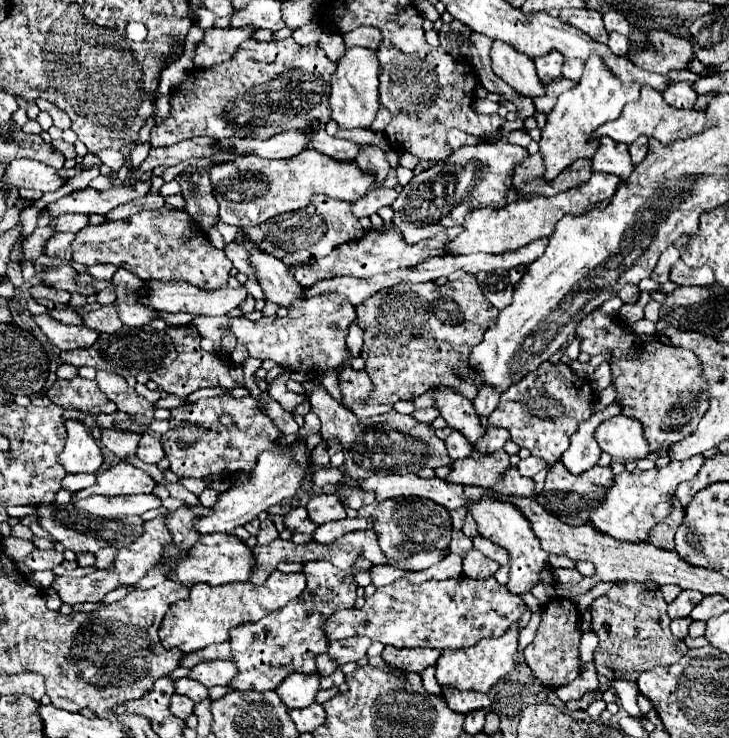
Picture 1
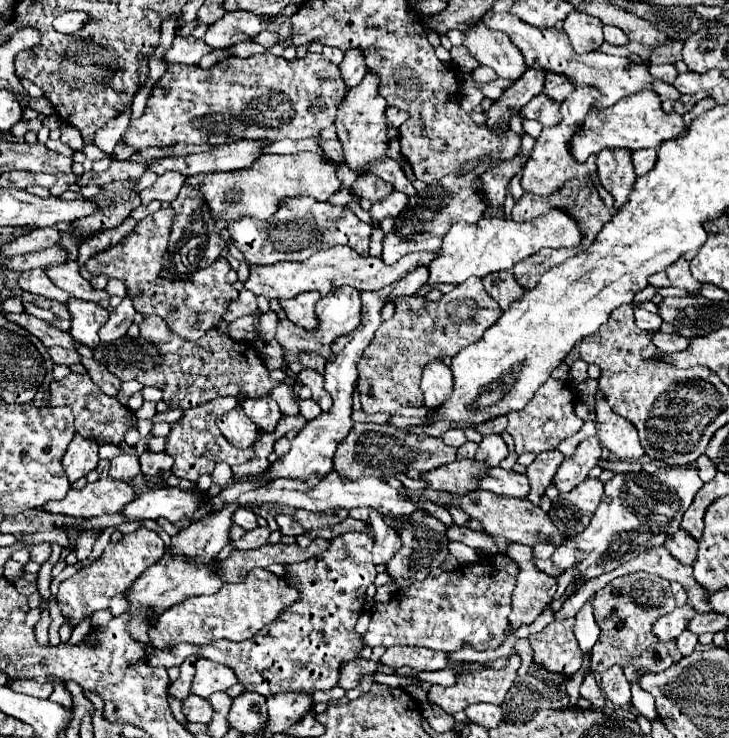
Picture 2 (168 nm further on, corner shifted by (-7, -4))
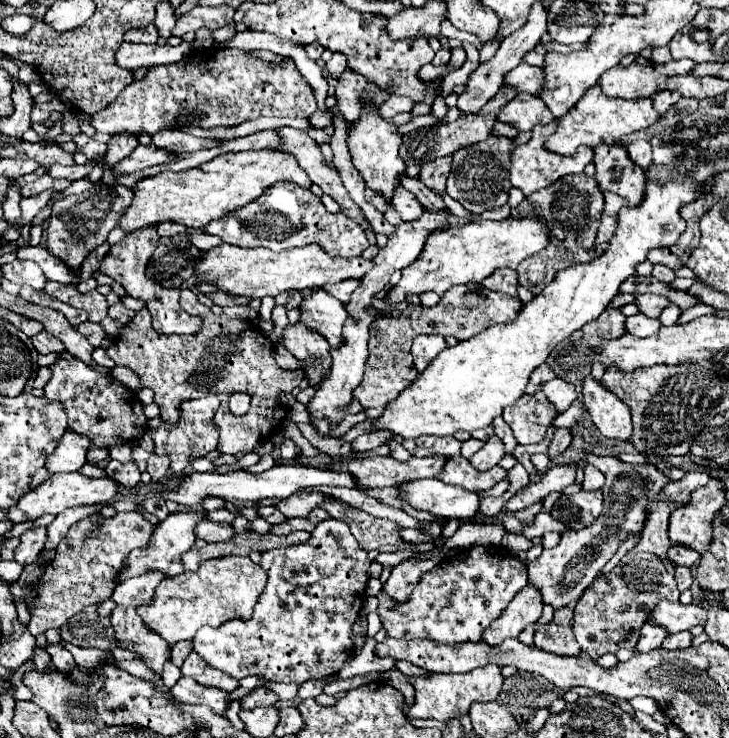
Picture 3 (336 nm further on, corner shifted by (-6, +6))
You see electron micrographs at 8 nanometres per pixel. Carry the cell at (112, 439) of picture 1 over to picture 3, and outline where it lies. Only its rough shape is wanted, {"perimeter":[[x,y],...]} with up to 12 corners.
{"perimeter":[[108,461],[104,471],[124,487],[140,483],[134,461]]}

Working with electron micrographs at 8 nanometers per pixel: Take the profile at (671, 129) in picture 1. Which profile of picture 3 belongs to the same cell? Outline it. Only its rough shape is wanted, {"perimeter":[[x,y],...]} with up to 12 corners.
{"perimeter":[[598,85],[562,117],[546,149],[574,155],[658,123],[652,99]]}

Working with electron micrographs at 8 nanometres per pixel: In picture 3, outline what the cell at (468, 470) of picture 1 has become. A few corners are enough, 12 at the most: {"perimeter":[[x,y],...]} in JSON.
{"perimeter":[[446,457],[354,459],[332,469],[360,487],[392,487],[442,473]]}

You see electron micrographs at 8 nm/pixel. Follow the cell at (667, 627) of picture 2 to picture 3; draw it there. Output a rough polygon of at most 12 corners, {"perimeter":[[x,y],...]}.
{"perimeter":[[644,623],[640,629],[638,653],[660,647],[666,629]]}

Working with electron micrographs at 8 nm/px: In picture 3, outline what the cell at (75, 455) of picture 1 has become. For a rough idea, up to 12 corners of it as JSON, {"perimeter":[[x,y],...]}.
{"perimeter":[[66,431],[46,459],[50,473],[72,473],[86,463],[90,439]]}

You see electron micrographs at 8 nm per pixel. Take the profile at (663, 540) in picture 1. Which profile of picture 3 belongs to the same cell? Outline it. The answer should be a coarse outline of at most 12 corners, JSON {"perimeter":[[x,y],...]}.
{"perimeter":[[672,545],[668,557],[676,565],[692,567],[698,563],[700,553]]}

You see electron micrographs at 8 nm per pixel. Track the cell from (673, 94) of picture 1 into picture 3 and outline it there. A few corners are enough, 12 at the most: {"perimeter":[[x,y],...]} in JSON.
{"perimeter":[[654,93],[654,109],[664,115],[682,99],[680,93]]}

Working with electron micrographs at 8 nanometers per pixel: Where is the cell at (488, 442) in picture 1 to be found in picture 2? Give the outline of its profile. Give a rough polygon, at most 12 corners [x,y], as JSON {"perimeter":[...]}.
{"perimeter":[[485,435],[475,461],[497,467],[507,457],[501,435]]}

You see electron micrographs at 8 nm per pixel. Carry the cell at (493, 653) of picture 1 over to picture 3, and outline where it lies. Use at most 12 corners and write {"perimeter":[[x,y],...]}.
{"perimeter":[[502,667],[416,679],[408,717],[448,721],[494,701]]}

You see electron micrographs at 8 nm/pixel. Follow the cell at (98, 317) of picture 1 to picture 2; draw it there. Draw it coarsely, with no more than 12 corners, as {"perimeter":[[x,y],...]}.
{"perimeter":[[69,299],[73,339],[99,347],[97,331],[109,311],[99,303]]}

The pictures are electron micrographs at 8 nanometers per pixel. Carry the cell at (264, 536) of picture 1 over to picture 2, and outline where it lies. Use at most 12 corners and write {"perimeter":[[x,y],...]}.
{"perimeter":[[269,527],[247,531],[229,541],[233,549],[255,549],[267,543]]}

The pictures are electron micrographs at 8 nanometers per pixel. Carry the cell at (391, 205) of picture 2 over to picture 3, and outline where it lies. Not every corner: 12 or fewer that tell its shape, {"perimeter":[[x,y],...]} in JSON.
{"perimeter":[[398,185],[390,205],[404,221],[414,221],[422,213],[418,199]]}

